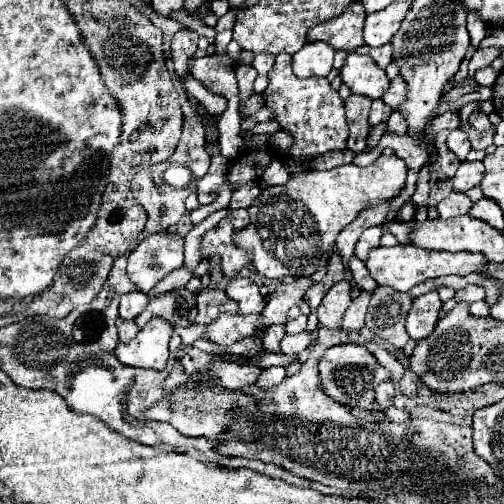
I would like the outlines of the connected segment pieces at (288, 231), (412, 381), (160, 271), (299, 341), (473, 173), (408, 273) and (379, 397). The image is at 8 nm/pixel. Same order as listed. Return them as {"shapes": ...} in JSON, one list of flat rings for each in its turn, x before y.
{"shapes":[[[380,155,380,159,368,167,342,165,330,171,308,171,298,177,290,177,284,187,270,187,260,193,256,199,256,217,252,223,236,233,236,245,254,253,254,269,268,279,284,279,284,277,310,277,318,269,328,263,328,251,334,245,338,233,350,225,364,209,380,205,384,201,394,199,406,181,406,163,392,155]],[[406,369,406,375,400,381,400,391,404,395,408,395,408,397,416,397,418,395,418,377,414,373,410,375,410,369]],[[176,233,148,235,128,257,128,277,144,293,148,293,170,271,182,267,184,239]],[[298,333,298,335,286,335,282,341,280,341,280,351,288,357,294,357,294,355,300,355,304,349,308,349,308,345,312,343,312,333]],[[464,161,460,163,458,167,458,173,454,177,454,191,460,191,460,193,466,193,468,189,480,185,484,177,484,165,482,161]],[[394,245,394,247,376,247,370,251,370,257,366,261,368,271,372,277,378,281,378,285,392,287,396,291,408,291,410,287,434,279,434,277,444,277,444,275,468,275,468,273,480,273,486,265,488,259,482,253,450,253,450,251,430,251,414,245]],[[384,381,384,383,380,383,380,385,376,387,376,397,374,397,376,411,380,411,380,413,386,411,386,409,392,405,394,395,396,395,396,391,394,391,394,383,392,383,392,381]]]}

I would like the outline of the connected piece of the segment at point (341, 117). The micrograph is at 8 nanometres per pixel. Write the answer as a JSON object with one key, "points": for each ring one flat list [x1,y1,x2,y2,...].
{"points":[[288,53,276,55,274,67,268,71,270,83,264,91,264,103,274,113,274,121,278,121,280,127,294,137,294,145,286,153,286,157,292,157,296,161,310,161,330,151,344,151,348,141,348,123,344,101,340,99,338,91,330,87,330,81,326,77,298,79,292,73,290,63,292,57]]}

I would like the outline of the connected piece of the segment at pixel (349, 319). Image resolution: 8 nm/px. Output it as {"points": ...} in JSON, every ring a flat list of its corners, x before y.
{"points":[[360,291,360,295,352,301,350,309,344,315,344,321,342,321,344,331,360,331,364,327,364,315,366,315,368,303,370,303,370,293]]}

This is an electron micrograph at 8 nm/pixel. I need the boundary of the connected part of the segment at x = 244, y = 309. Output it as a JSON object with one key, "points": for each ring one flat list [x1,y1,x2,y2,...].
{"points":[[246,277,232,279,226,287,226,295,238,303,242,315,262,313,262,309,266,307,266,299,260,295,258,285]]}

